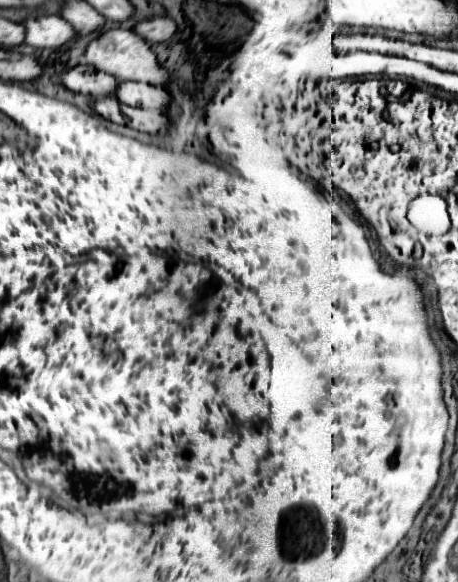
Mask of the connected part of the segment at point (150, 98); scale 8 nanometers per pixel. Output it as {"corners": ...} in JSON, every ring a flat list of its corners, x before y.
{"corners":[[125,81,117,89,117,99,131,107,147,107,155,111,163,111,167,105,163,105,163,87,153,87,147,83,135,83]]}

